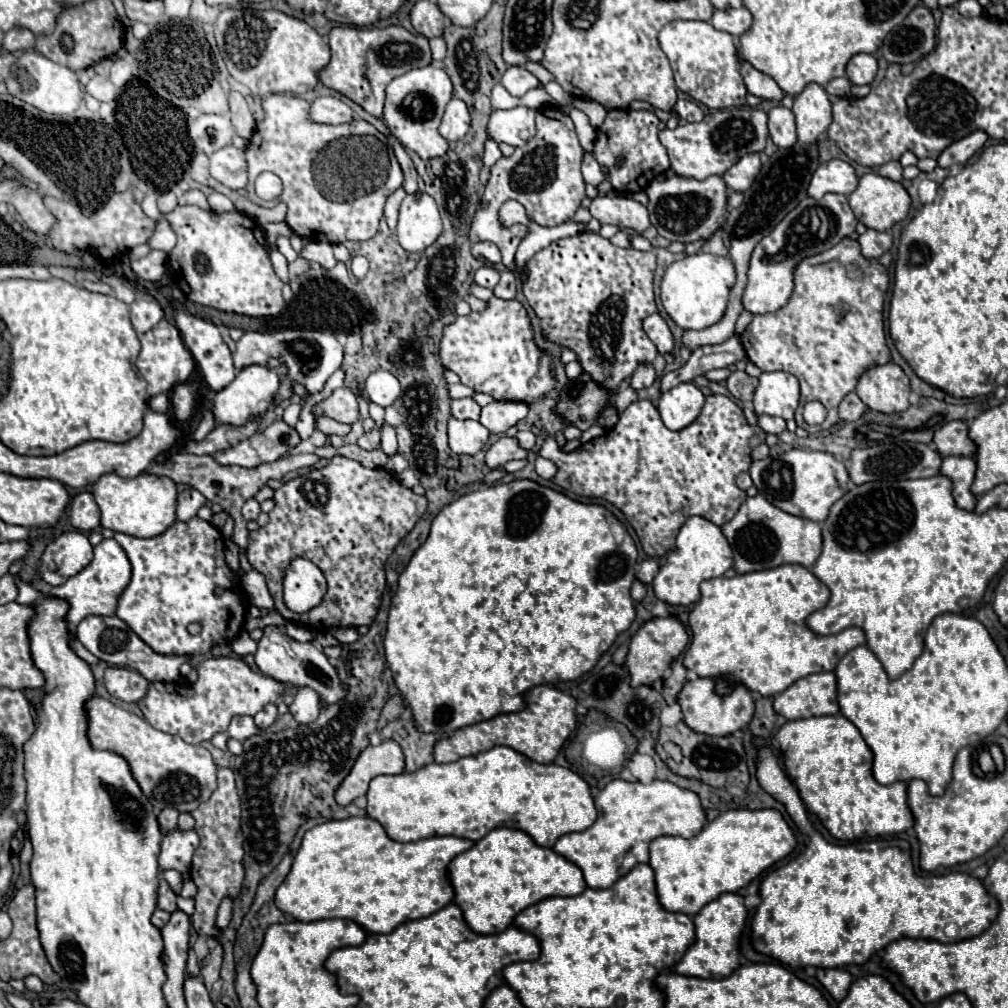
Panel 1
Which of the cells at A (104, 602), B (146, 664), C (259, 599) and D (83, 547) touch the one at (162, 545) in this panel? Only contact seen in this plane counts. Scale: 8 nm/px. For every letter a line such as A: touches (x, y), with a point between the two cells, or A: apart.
A: touches (131, 571)
B: touches (148, 644)
C: touches (243, 597)
D: apart

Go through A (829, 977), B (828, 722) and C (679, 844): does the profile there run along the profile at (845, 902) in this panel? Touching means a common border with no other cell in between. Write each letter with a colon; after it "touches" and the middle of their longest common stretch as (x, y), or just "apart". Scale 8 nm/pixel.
A: touches (831, 967)
B: touches (867, 838)
C: touches (764, 872)

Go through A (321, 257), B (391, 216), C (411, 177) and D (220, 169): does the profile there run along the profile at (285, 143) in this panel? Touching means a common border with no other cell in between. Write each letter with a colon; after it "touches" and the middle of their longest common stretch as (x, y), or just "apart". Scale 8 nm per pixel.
A: touches (322, 241)
B: touches (386, 199)
C: touches (397, 160)
D: touches (246, 166)

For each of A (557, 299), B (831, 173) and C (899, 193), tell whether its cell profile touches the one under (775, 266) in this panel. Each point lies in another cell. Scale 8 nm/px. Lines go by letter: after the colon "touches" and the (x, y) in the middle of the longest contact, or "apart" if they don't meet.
A: apart
B: touches (825, 194)
C: touches (851, 209)

